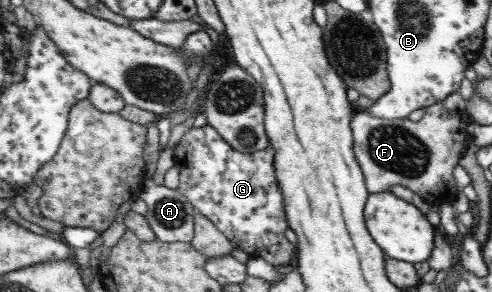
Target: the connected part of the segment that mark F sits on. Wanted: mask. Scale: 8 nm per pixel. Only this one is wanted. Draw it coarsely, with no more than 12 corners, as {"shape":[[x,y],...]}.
{"shape":[[363,110],[350,131],[368,194],[402,185],[451,204],[465,113]]}

